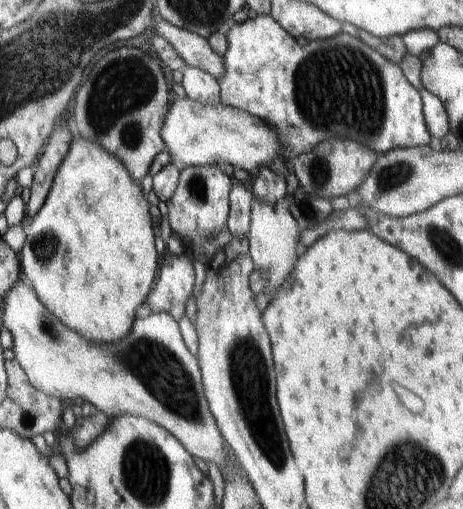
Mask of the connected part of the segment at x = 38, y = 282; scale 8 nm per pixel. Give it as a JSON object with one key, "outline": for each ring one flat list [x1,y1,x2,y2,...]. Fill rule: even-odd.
{"outline":[[80,136,79,138,73,138,68,155,64,158,62,165,56,172,56,177,44,205,32,219,28,219,24,224,25,244,19,253,21,271,28,277,30,286,40,300,40,303,53,316,56,316,56,319,61,324,64,324,69,330,74,330,76,335,92,344,112,344,123,340,131,332,135,318,139,315,139,309,145,305,147,297,155,284,161,256,155,248,155,236,149,207,150,204,143,194,140,184,134,182,128,175,126,168,113,155,106,152,106,150]]}

